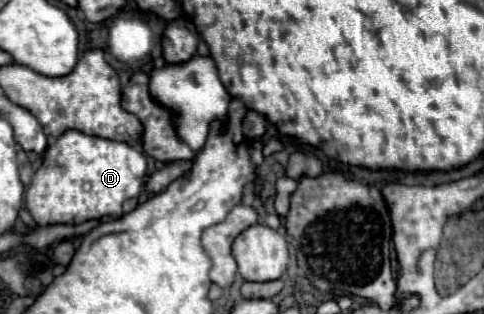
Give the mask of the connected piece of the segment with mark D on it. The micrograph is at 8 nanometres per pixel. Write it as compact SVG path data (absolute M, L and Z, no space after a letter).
M69 130L47 148L43 166L35 172L35 184L31 182L27 190L25 206L39 226L81 224L103 216L121 216L123 202L139 196L143 190L145 174L145 156L129 144Z

